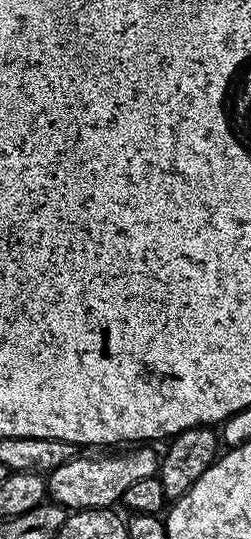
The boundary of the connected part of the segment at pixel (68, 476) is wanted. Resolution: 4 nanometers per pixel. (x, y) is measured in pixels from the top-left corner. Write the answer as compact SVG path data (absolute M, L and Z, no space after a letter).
M151 446L136 448L139 448L136 452L127 452L124 456L103 456L98 460L95 456L79 454L73 460L66 460L61 466L57 466L57 470L46 473L48 497L71 512L90 508L115 508L129 486L137 486L137 482L156 475L159 471L160 453L155 453Z

